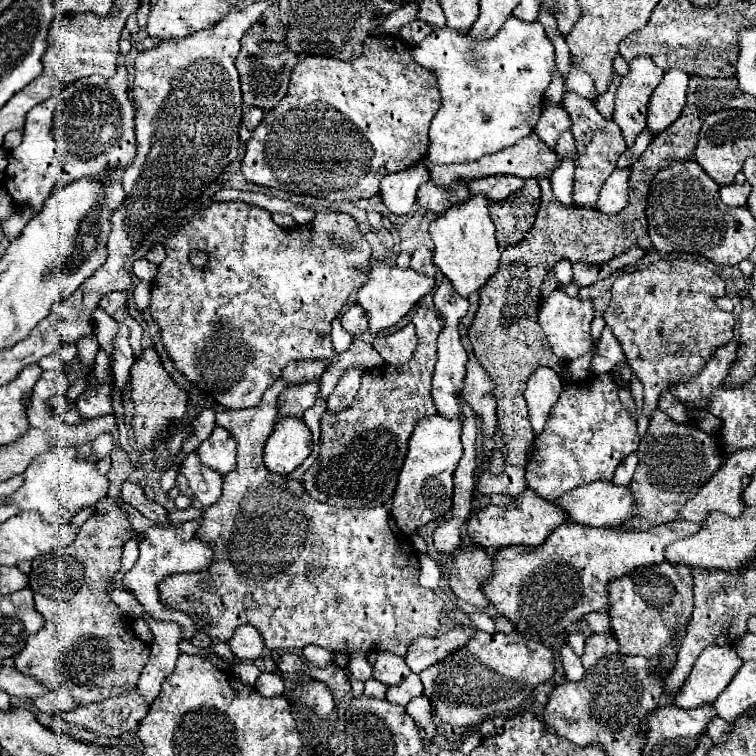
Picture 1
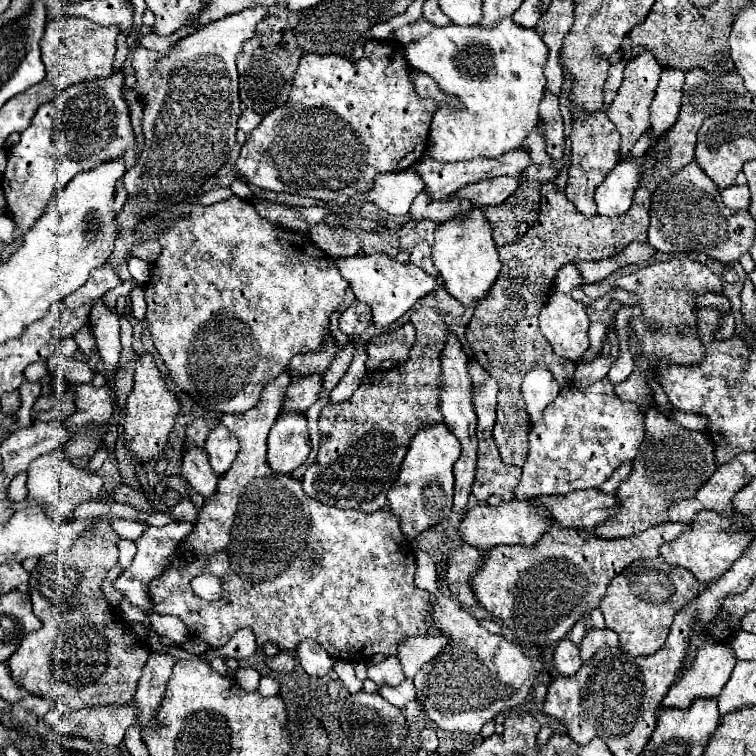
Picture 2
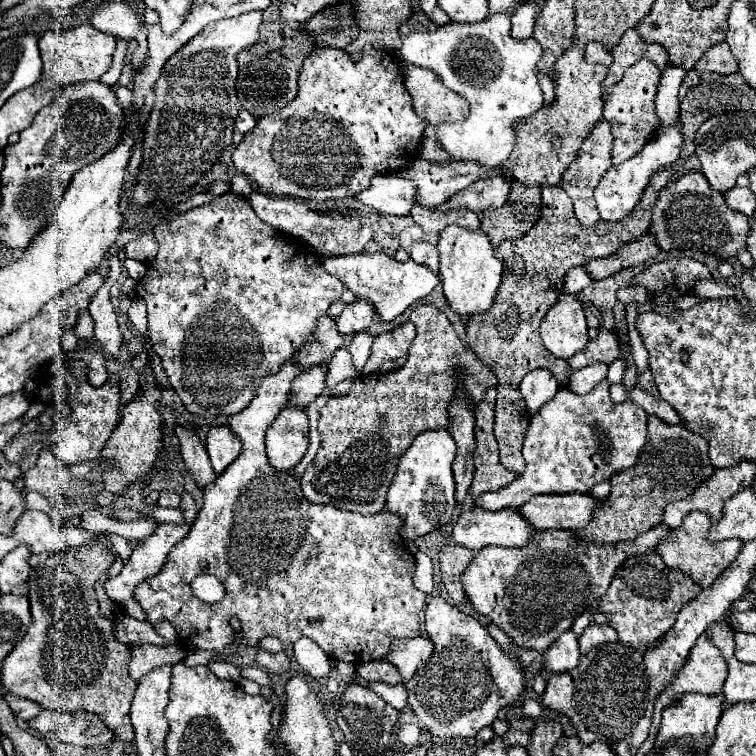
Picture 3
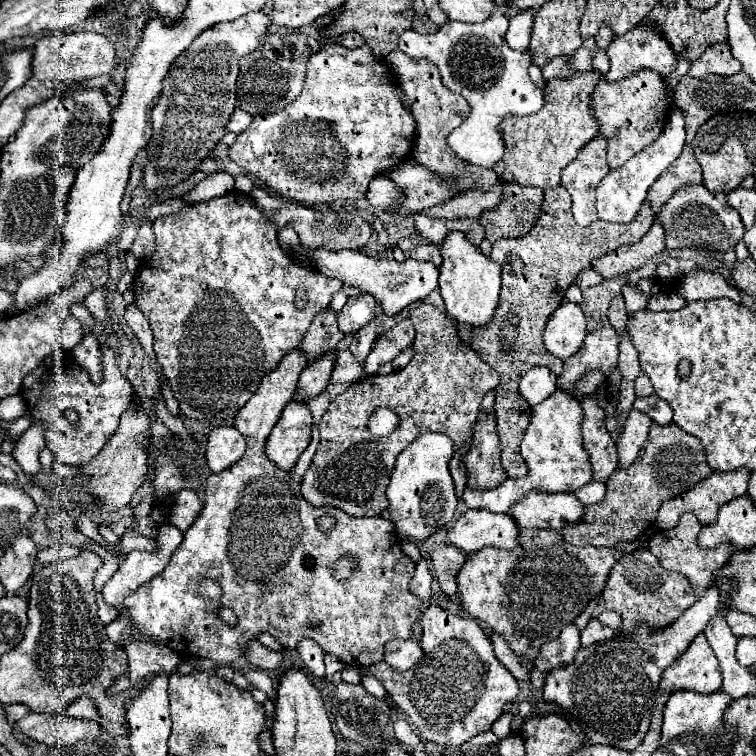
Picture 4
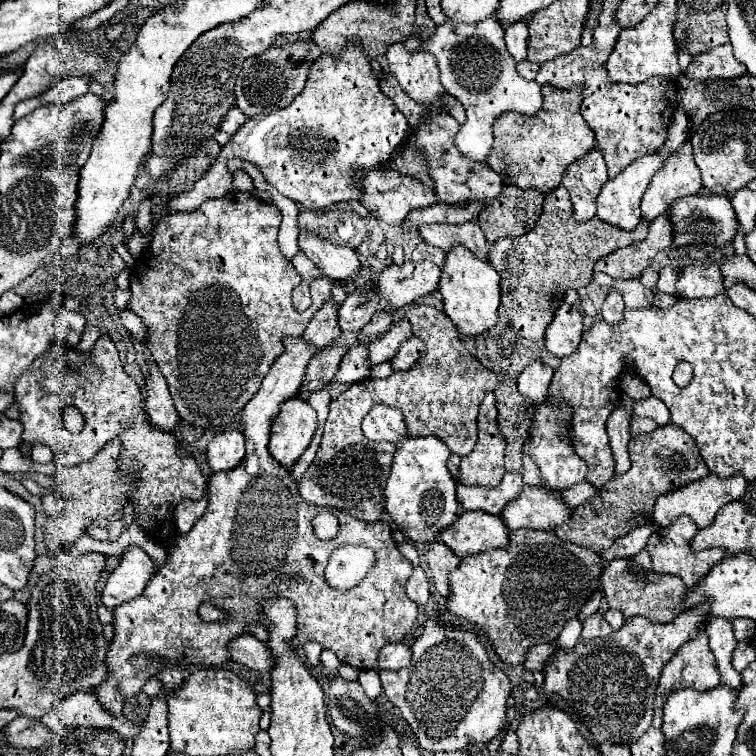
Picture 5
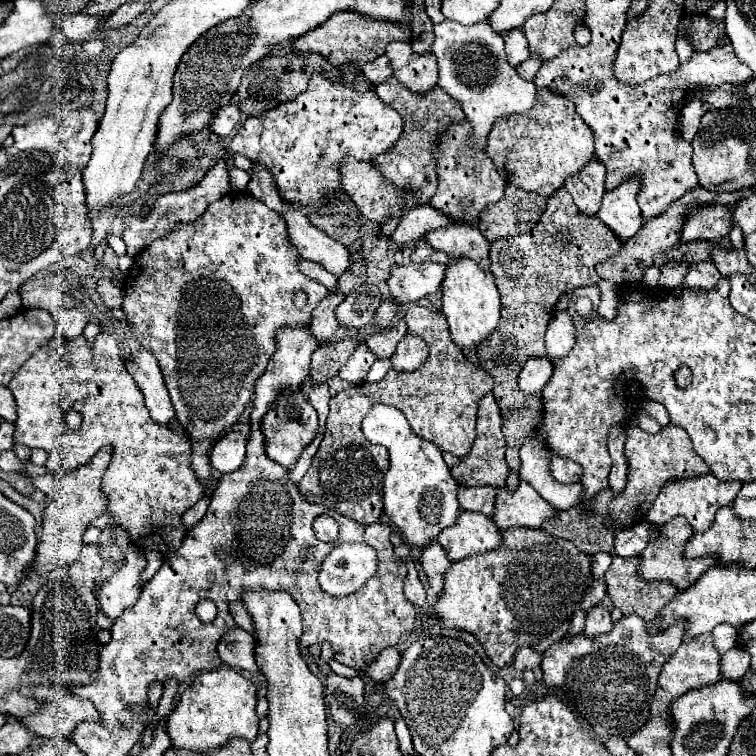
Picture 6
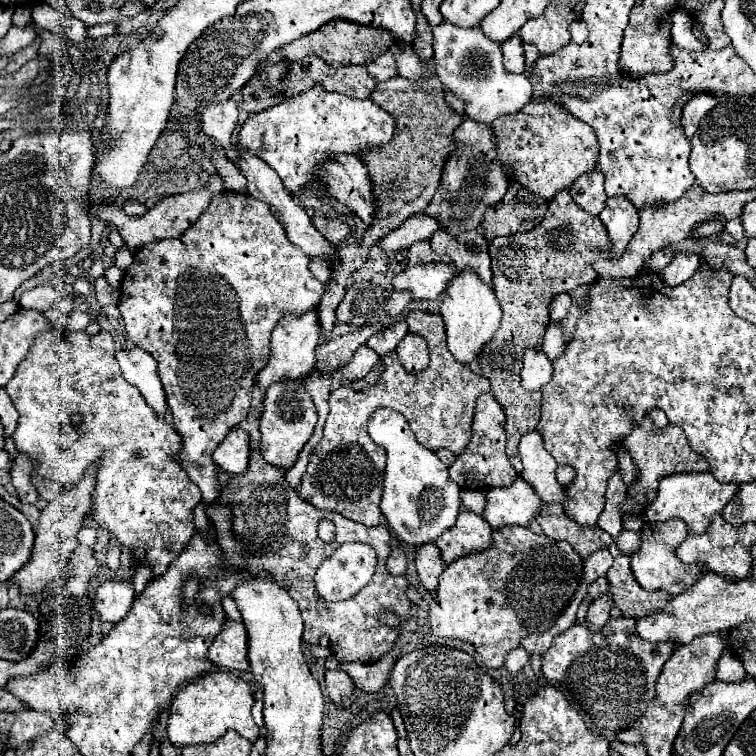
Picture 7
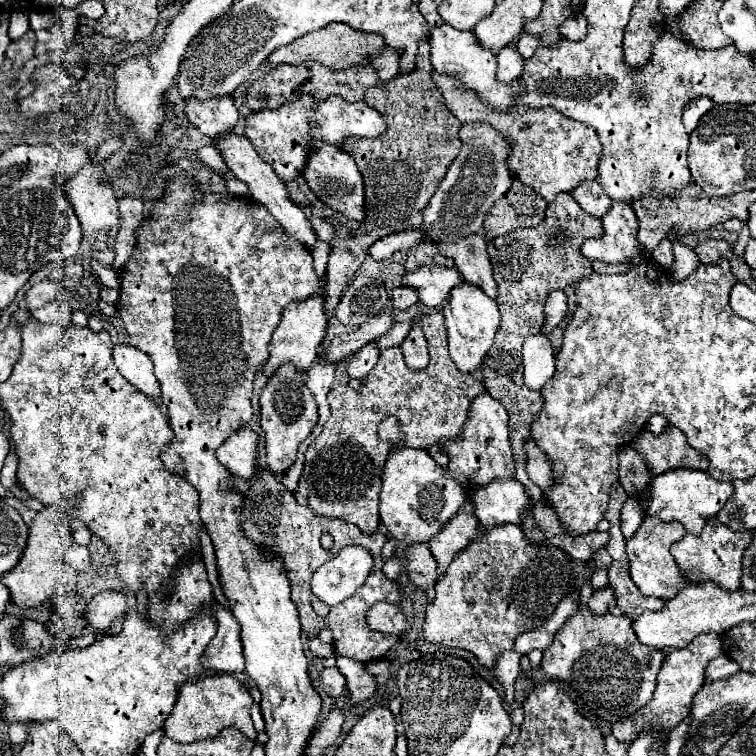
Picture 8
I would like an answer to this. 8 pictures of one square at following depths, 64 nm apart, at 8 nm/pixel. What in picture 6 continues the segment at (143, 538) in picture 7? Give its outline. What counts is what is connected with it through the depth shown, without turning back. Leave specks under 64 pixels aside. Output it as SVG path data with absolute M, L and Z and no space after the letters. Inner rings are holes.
M100 332L92 340L86 340L84 336L72 340L64 336L62 340L50 338L30 358L32 360L26 360L16 372L14 380L8 384L18 406L14 444L44 448L48 452L46 468L54 476L68 474L82 464L88 464L98 450L110 448L112 460L102 476L102 492L108 498L108 514L114 518L114 524L120 526L140 550L156 550L164 556L168 556L172 550L178 550L190 530L182 522L182 516L204 496L202 484L196 480L190 468L190 442L182 440L168 426L156 424L150 418L142 392L124 368L116 340L108 332ZM68 410L78 410L82 414L80 430L70 430L64 424Z

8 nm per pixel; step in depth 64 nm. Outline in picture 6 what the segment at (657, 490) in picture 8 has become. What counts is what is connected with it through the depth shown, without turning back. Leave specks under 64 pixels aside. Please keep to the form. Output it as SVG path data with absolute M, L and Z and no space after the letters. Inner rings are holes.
M712 474L676 480L674 484L666 484L660 490L658 500L652 504L646 520L652 522L652 524L664 524L674 516L684 516L688 520L688 524L694 528L694 532L704 532L704 530L708 530L712 526L716 510L722 508L722 506L732 504L732 500L738 496L740 488L742 488L740 482L720 482Z

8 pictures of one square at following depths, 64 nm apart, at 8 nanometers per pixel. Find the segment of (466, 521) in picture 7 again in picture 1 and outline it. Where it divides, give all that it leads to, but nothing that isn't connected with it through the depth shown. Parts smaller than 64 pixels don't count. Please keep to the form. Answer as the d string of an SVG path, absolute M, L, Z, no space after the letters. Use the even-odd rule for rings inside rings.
M524 490L514 502L504 506L484 506L468 518L468 536L482 548L502 548L502 546L536 546L546 540L552 528L566 522L566 514L548 500L536 496L532 490Z

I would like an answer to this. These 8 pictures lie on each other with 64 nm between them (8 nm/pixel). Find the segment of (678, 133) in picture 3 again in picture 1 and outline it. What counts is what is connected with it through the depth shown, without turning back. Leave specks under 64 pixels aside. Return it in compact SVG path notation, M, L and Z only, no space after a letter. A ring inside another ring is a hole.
M616 168L608 180L602 184L600 196L598 196L598 204L596 208L604 214L618 214L620 210L626 208L628 204L628 178L630 178L630 170L624 168Z

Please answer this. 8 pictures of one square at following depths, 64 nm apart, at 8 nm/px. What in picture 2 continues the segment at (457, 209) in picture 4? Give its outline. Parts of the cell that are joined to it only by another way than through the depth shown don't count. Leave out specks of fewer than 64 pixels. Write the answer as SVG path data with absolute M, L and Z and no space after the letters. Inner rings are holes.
M510 176L502 178L490 178L490 180L478 180L474 184L468 184L456 192L456 198L466 198L472 202L472 206L496 206L502 204L514 190L518 188L518 180Z

